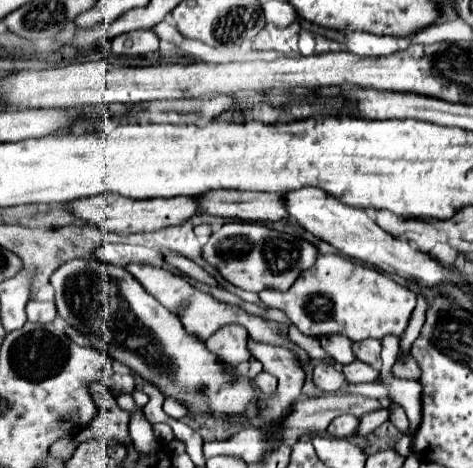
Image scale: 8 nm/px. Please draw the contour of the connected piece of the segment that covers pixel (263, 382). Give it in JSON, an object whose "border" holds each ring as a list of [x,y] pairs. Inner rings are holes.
{"border":[[[261,371],[253,381],[255,381],[255,385],[259,387],[259,391],[263,391],[263,393],[267,393],[267,395],[273,393],[275,387],[277,387],[277,379],[275,379],[273,375],[269,375],[267,371]]]}

